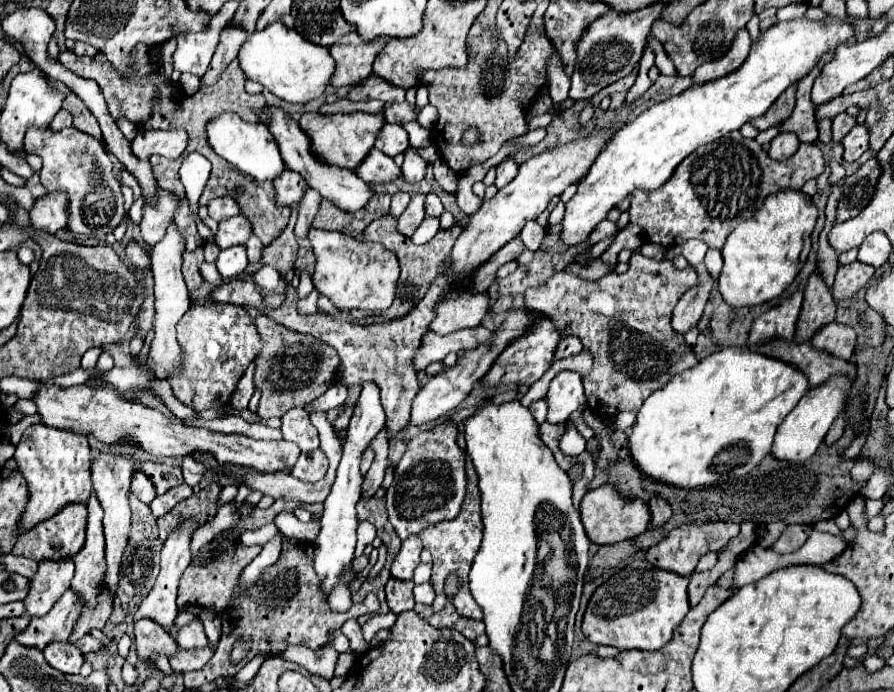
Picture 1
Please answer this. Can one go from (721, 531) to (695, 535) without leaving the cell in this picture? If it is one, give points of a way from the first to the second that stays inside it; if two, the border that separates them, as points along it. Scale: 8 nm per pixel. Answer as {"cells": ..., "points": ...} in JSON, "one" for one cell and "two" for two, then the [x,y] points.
{"cells":"one","points":[[708,534]]}

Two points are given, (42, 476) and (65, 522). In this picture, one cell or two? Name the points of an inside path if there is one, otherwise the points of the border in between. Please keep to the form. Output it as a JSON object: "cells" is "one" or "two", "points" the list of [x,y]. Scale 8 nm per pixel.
{"cells":"two","points":[[17,537],[26,534],[35,526],[40,525],[41,522],[48,521],[49,518],[56,516],[68,505],[86,505]]}

